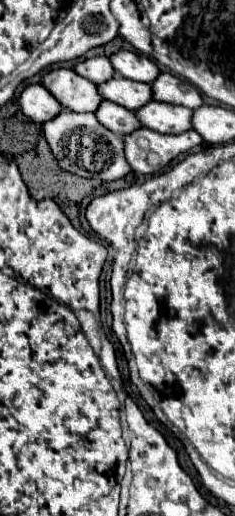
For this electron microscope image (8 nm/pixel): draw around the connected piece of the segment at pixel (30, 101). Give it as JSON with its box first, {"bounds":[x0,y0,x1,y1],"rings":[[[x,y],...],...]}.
{"bounds":[19,85,63,123],"rings":[[[43,85],[25,87],[25,91],[21,93],[21,101],[19,103],[21,103],[21,111],[29,119],[33,119],[37,123],[51,121],[63,109],[61,103]]]}

